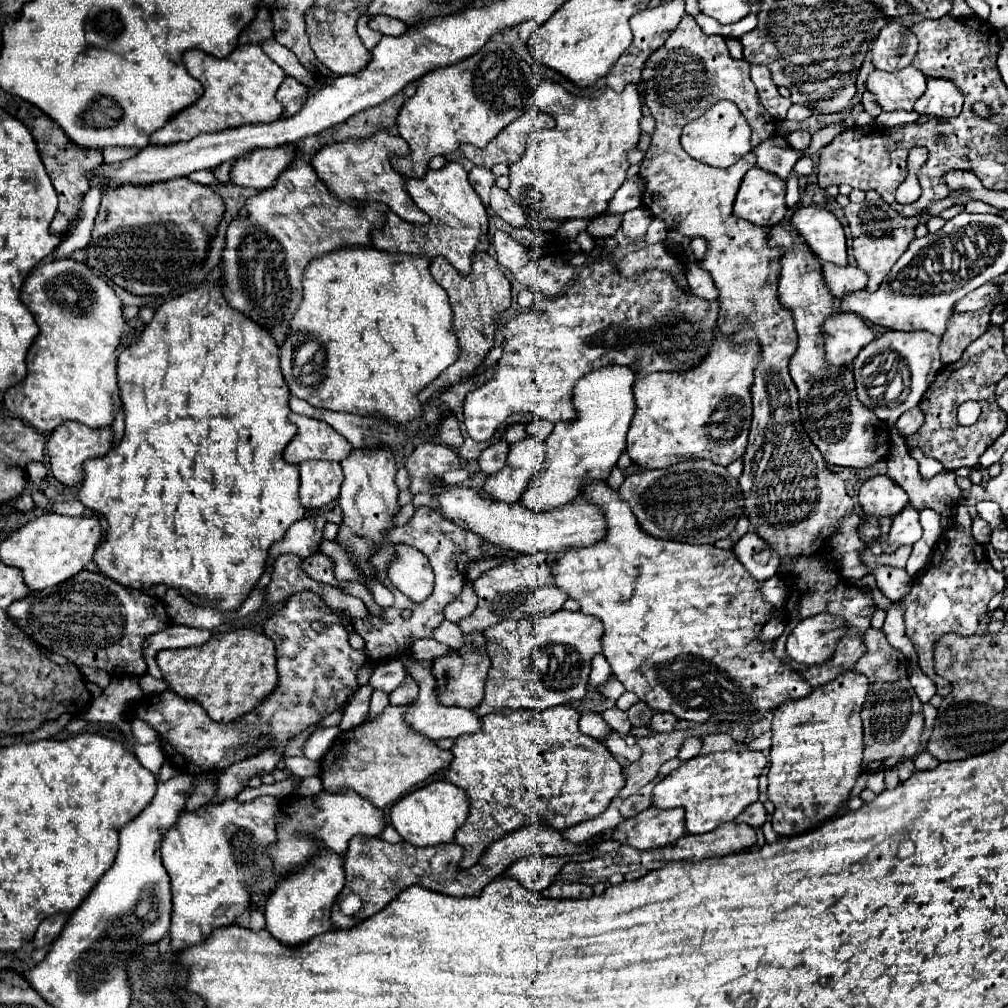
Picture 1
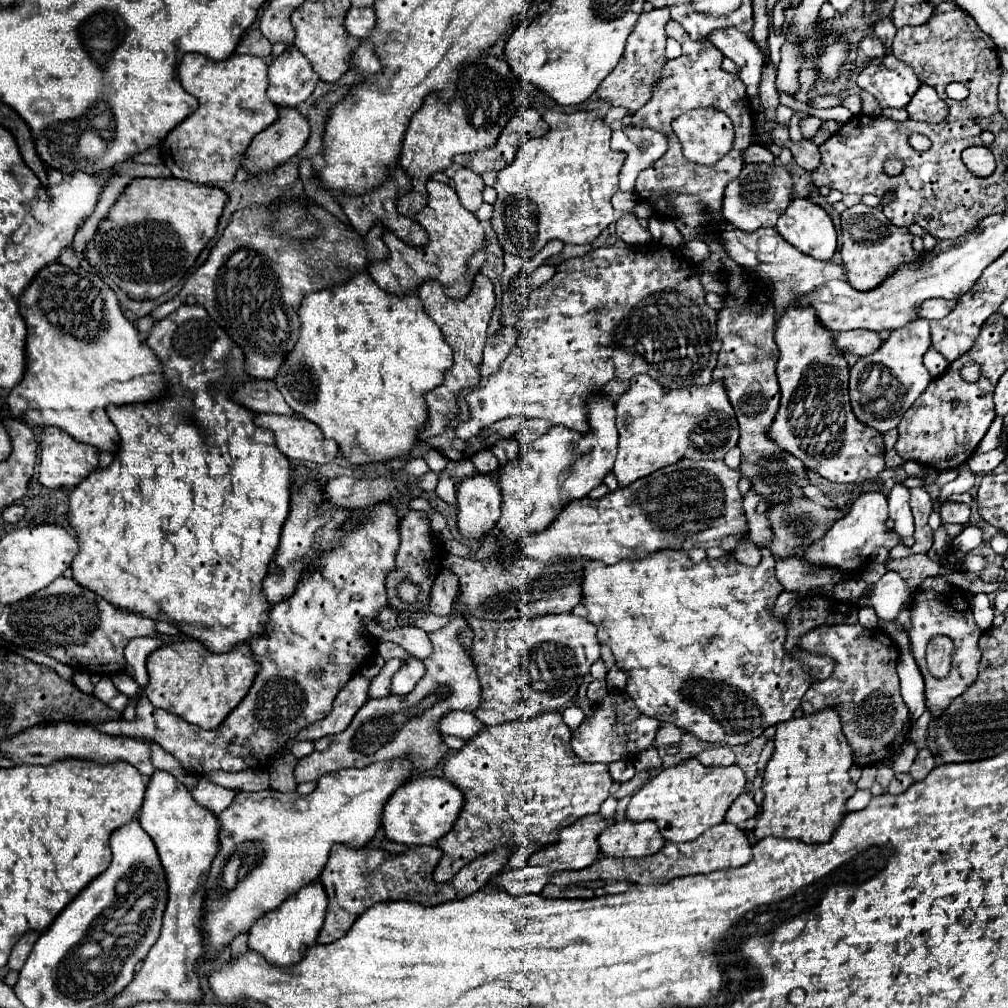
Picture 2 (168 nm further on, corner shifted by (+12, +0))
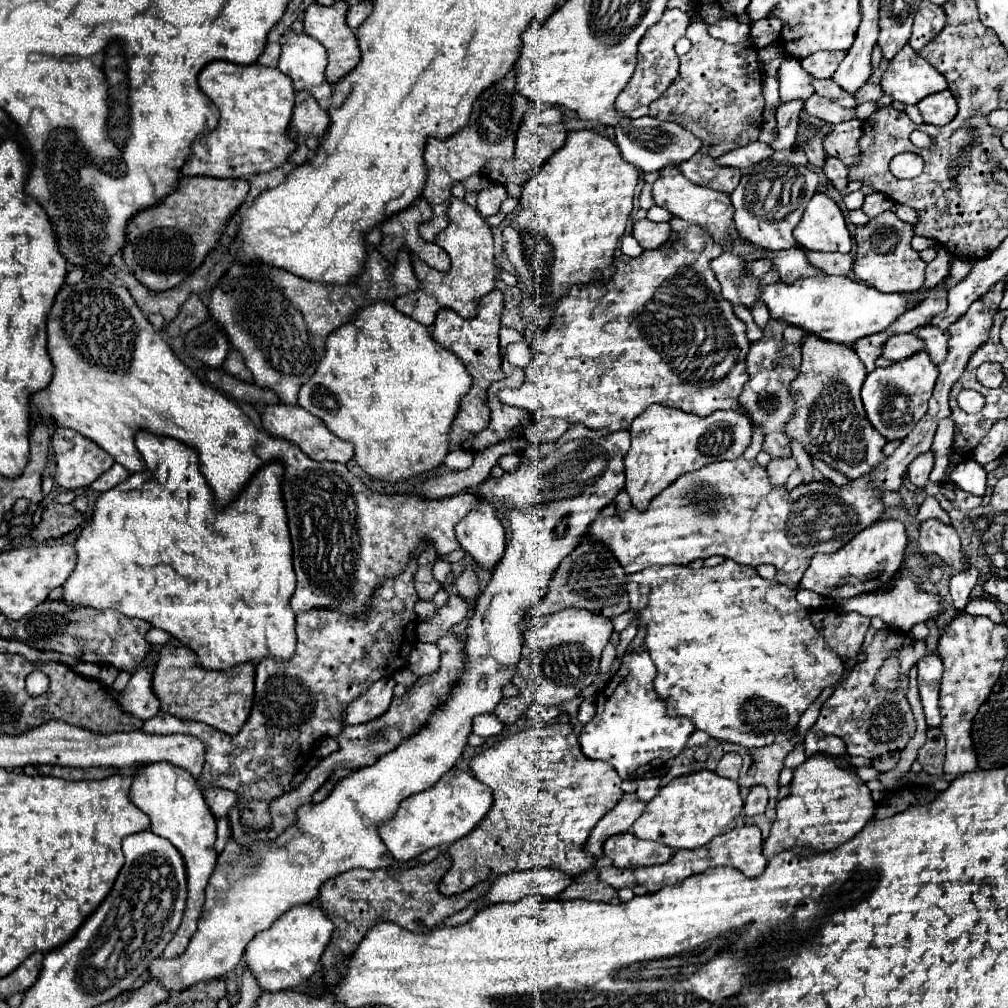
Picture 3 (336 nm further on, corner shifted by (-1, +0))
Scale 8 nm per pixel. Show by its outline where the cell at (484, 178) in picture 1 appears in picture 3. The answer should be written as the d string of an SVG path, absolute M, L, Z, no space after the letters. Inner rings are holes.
M490 184L484 190L478 192L478 212L488 218L492 214L498 214L502 202L506 200L506 188L500 184Z

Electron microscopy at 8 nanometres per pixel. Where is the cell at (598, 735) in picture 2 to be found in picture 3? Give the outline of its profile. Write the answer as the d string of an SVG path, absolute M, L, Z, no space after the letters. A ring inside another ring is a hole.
M640 646L624 654L616 676L612 676L608 686L596 694L594 718L584 724L578 736L584 756L612 764L622 780L642 778L644 774L664 766L666 760L676 758L686 748L690 734L696 730L690 718L668 714L666 702L654 690L656 666L644 648L646 646Z

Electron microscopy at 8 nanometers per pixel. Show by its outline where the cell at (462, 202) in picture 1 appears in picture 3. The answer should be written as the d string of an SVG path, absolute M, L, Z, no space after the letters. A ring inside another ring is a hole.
M458 198L450 200L448 216L450 216L450 224L444 232L440 232L436 236L436 244L450 256L452 268L448 272L440 274L438 270L432 270L426 262L420 262L416 256L412 256L414 272L416 272L416 278L420 280L420 290L400 296L394 302L396 310L414 318L416 322L424 324L426 328L432 328L440 308L454 310L462 318L474 318L480 298L486 296L488 292L492 292L494 284L496 284L494 238L492 238L492 230L488 226L488 222L470 204L466 204L464 200L458 200Z

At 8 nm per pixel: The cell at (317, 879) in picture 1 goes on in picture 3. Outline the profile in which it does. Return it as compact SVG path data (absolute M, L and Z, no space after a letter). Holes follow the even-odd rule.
M316 902L290 908L268 930L256 934L250 940L244 952L246 968L258 980L260 990L266 992L294 990L318 970L320 956L328 944L328 938L332 936L332 930L334 930L332 922L328 922L328 918L320 914L320 906L316 906Z

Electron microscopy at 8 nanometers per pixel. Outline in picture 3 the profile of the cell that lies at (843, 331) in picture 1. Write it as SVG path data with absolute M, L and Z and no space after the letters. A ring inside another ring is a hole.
M896 334L884 344L882 356L898 362L898 360L906 360L922 350L926 350L926 342L922 338L918 338L916 334Z

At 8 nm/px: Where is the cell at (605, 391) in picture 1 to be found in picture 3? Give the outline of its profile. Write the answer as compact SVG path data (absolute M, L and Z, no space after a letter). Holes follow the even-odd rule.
M628 430L604 432L604 434L596 432L596 436L592 432L592 436L584 438L586 446L566 446L566 432L564 432L564 436L560 436L556 442L532 444L524 452L524 462L520 466L524 472L520 470L520 476L516 470L504 474L502 478L488 478L486 482L480 484L478 496L488 500L496 508L498 518L506 530L506 552L500 564L494 568L492 580L488 582L486 590L476 600L474 616L470 618L466 628L464 674L460 676L456 686L450 688L448 698L436 708L436 712L432 714L432 718L428 718L422 730L416 732L412 738L400 742L396 750L380 756L376 764L360 768L352 772L348 778L342 778L324 802L302 806L296 824L288 828L278 840L268 844L258 844L252 850L244 850L232 838L228 838L228 844L224 852L218 856L216 870L208 882L206 904L202 908L196 934L192 936L186 952L180 958L172 960L156 958L150 962L148 972L152 982L158 982L166 990L170 990L170 994L178 994L196 982L224 978L242 960L246 944L258 932L270 928L290 908L314 902L318 898L320 886L326 880L336 878L338 874L352 868L378 870L378 868L388 868L392 864L392 856L380 842L378 824L386 822L392 814L396 814L404 798L434 786L442 778L442 774L446 774L462 756L468 744L468 736L472 734L474 716L494 712L494 708L502 700L502 688L510 684L516 672L516 664L520 660L524 644L524 630L528 630L526 612L534 608L540 602L540 598L546 596L552 574L556 572L562 558L566 558L580 544L580 538L586 534L588 526L596 520L600 510L612 504L618 492L624 488L622 458L630 448L630 432Z

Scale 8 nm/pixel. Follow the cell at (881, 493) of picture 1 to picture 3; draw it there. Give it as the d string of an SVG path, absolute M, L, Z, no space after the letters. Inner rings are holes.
M880 520L876 524L872 524L868 530L862 530L852 542L848 542L842 550L834 552L834 554L816 554L808 566L808 570L802 576L800 586L806 590L812 590L820 596L826 598L850 598L850 596L858 596L858 594L866 594L866 592L876 592L882 590L884 586L888 586L892 582L892 578L898 576L898 570L902 568L902 560L904 560L904 550L906 550L906 530L902 526L900 520Z

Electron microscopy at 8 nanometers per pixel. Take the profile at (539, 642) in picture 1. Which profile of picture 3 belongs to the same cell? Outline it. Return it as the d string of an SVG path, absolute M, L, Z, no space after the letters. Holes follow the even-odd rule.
M568 608L552 616L530 618L530 628L526 630L526 642L522 648L522 658L518 670L512 678L512 684L518 686L520 696L504 698L494 714L502 724L514 724L532 702L562 706L564 702L576 698L576 694L590 686L596 678L600 656L608 644L614 628L612 622L604 616L592 614L584 608Z

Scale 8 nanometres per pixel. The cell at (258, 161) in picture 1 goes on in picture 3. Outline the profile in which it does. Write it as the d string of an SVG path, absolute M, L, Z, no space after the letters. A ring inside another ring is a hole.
M304 90L296 94L296 110L294 120L290 126L292 138L306 138L306 136L324 136L326 128L330 124L330 118L326 110L320 108L320 104Z

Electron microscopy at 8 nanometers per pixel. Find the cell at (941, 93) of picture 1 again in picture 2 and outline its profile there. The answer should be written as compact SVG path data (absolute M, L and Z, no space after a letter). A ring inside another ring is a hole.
M923 84L915 92L915 96L911 98L911 102L907 104L907 112L909 112L911 120L921 120L921 122L933 122L933 124L937 124L937 122L945 120L949 108L937 96L937 92L931 86Z

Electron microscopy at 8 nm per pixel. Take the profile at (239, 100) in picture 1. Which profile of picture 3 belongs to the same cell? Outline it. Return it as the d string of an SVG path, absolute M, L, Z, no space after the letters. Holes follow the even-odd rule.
M216 60L202 68L198 84L218 106L220 120L216 130L194 142L192 158L182 168L184 176L244 178L256 172L272 172L288 162L296 150L296 142L288 138L296 92L286 74L260 64L242 66Z

